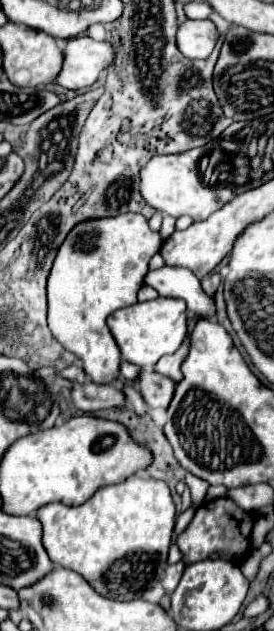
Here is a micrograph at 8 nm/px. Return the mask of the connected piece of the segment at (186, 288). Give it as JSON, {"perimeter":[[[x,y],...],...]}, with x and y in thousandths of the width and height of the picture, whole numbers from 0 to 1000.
{"perimeter":[[[584,423],[562,429],[540,429],[526,439],[526,448],[562,455],[584,471],[657,471],[679,477],[686,493],[715,493],[723,499],[759,499],[781,506],[788,483],[766,477],[766,471],[730,458],[730,445],[693,426],[664,423]]]}

